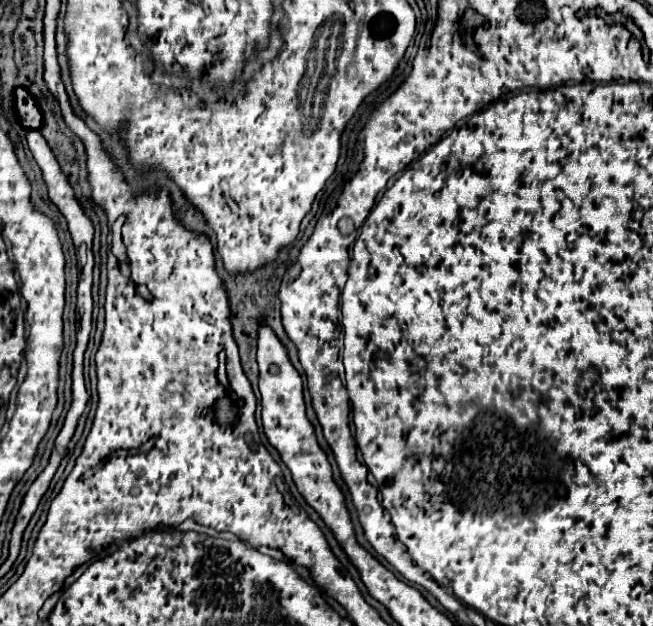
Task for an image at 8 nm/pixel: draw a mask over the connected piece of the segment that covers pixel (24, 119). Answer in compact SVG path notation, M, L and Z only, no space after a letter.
M22 87L16 89L16 111L18 111L20 123L26 129L40 129L42 127L42 111L40 111L36 99Z

